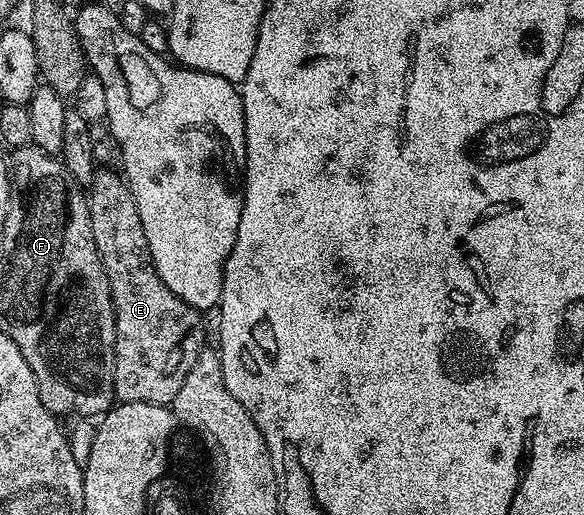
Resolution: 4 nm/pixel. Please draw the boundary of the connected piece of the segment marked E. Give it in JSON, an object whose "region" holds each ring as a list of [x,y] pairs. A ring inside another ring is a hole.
{"region":[[[100,168],[91,180],[87,199],[91,212],[93,243],[97,243],[115,308],[115,395],[120,402],[136,401],[170,406],[177,391],[181,391],[181,383],[185,383],[185,375],[191,370],[193,363],[197,363],[205,348],[204,314],[189,307],[189,303],[177,299],[177,295],[173,295],[173,291],[169,291],[165,283],[161,283],[161,275],[157,275],[149,243],[145,239],[145,227],[141,227],[141,215],[137,215],[137,203],[133,203],[133,195],[126,180],[116,170],[115,173],[111,169]]]}

